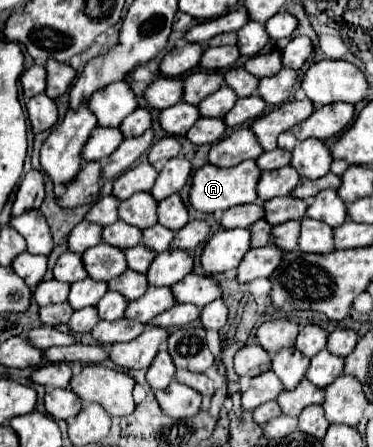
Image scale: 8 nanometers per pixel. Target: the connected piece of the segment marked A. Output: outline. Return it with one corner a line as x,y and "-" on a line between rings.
244,160
242,164
234,166
234,168
218,168
214,164
206,164
200,170
194,172
192,178
192,190
190,190
190,204
198,210
198,212
224,212
232,206
240,206
240,204
250,204
258,200
258,180
260,180
262,170
258,168
256,160

